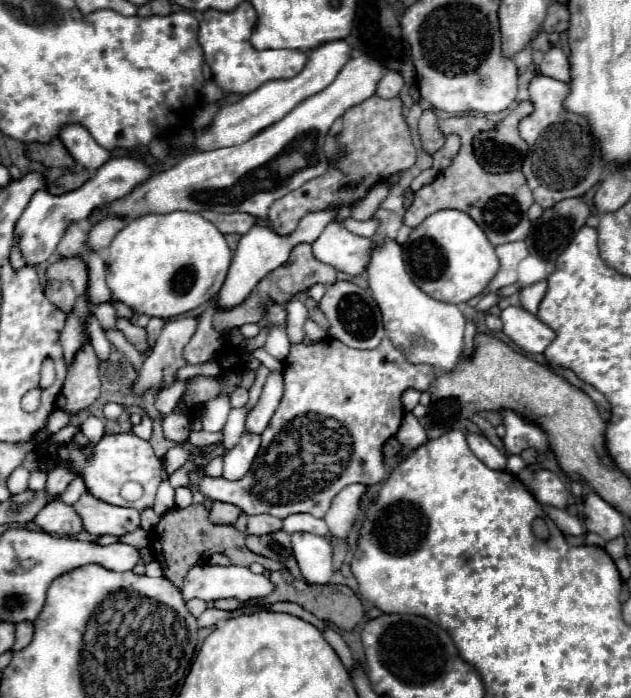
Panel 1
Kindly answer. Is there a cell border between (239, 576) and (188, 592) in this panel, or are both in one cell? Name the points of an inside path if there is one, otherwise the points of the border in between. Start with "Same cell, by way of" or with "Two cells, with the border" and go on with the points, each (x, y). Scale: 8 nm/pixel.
Same cell, by way of (196, 582)

